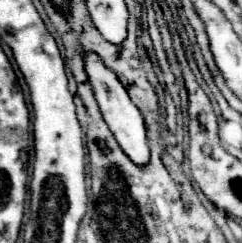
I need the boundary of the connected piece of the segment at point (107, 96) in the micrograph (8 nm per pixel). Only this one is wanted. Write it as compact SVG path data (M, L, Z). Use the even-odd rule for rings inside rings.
M87 54L85 56L85 70L89 74L89 80L95 88L95 98L99 102L99 108L103 112L103 118L109 126L109 130L113 132L113 136L117 138L119 146L123 148L123 152L137 164L137 166L145 166L149 164L149 146L147 146L147 134L145 134L145 124L143 124L143 116L137 110L137 106L129 100L129 94L125 92L125 88L121 86L121 82L117 80L117 76L107 70L103 66L103 62L95 56L95 54Z

